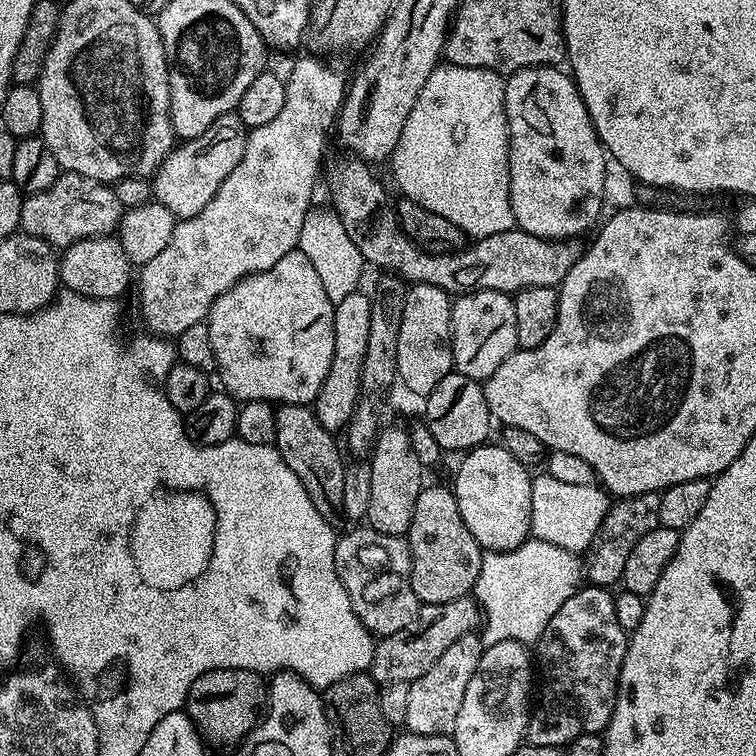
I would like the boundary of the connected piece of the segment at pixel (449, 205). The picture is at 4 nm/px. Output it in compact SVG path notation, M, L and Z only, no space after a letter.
M441 63L426 78L406 126L402 126L402 138L390 157L392 176L400 187L401 197L426 206L434 214L442 214L454 226L464 231L465 237L479 238L490 234L502 234L516 228L514 210L510 206L510 158L508 157L508 119L504 105L505 77L485 68L454 66Z

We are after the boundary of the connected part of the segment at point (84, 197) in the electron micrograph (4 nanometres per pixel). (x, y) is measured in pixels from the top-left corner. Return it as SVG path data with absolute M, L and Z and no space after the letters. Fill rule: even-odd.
M64 172L54 186L25 195L23 201L20 228L42 238L57 250L69 248L74 242L86 238L113 235L119 229L120 218L126 211L118 202L115 187L99 184L73 172Z

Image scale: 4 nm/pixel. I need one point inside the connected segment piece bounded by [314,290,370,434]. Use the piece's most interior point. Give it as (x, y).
(334, 405)

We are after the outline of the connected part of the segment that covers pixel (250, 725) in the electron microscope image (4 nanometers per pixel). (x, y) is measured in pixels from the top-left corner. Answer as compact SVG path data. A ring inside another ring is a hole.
M237 668L210 670L198 678L188 691L186 711L209 745L231 749L260 723L266 708L266 680L261 673Z

